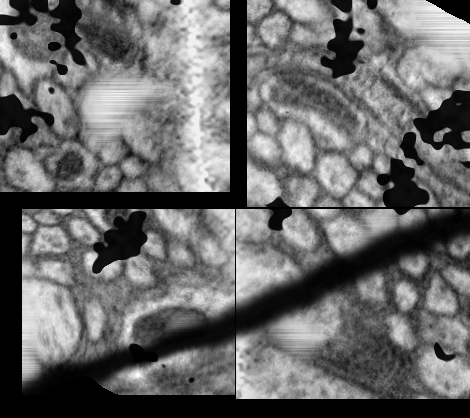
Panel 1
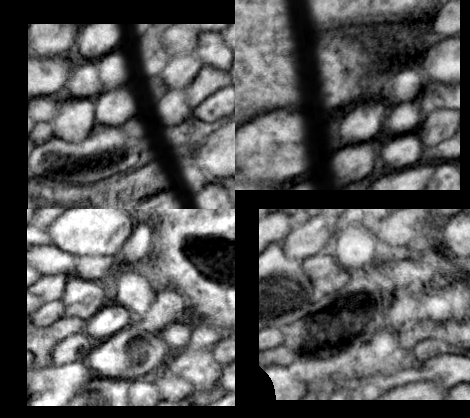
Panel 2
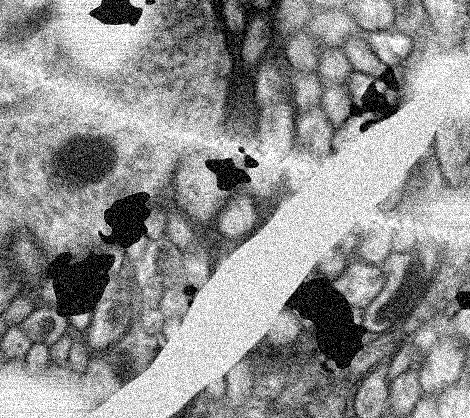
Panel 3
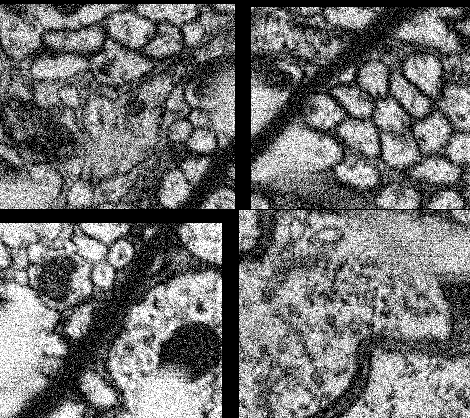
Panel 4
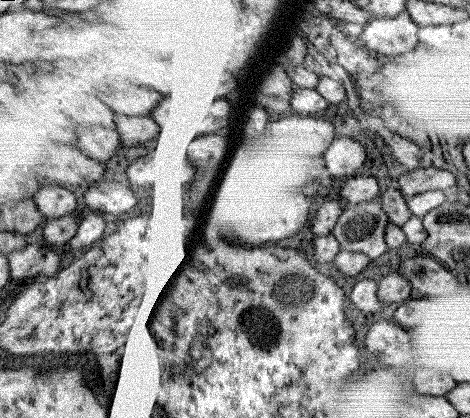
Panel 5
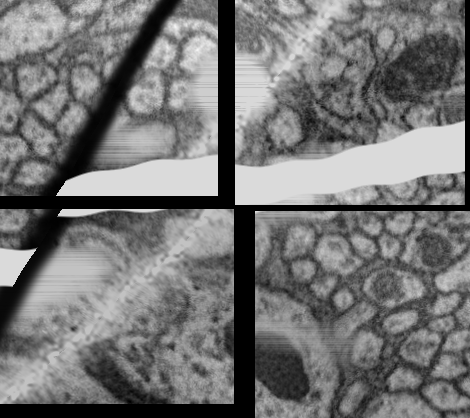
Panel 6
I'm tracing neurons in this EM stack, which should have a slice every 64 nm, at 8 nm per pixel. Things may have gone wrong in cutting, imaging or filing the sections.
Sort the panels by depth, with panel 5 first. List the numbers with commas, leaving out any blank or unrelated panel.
5, 3, 4, 6, 2, 1

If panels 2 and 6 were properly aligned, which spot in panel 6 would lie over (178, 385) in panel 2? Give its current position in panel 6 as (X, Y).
(352, 247)

